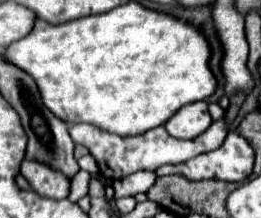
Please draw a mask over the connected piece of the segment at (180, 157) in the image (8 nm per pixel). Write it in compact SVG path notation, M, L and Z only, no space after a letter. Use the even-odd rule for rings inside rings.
M222 117L218 121L212 121L212 125L204 131L204 135L198 135L196 139L186 139L186 141L168 135L164 127L154 127L150 131L146 131L142 135L134 135L134 137L118 137L118 135L100 131L98 127L88 125L88 123L72 125L68 131L70 131L70 137L74 143L88 147L88 151L94 155L94 159L100 167L100 175L110 181L118 181L136 171L142 171L142 169L156 171L162 165L176 165L176 163L184 163L192 157L198 157L202 153L210 153L224 143L228 129L230 129L230 123L226 121L226 117Z

